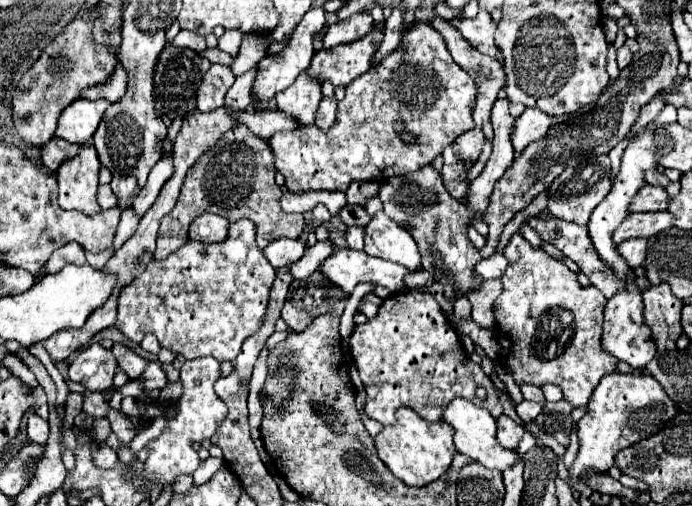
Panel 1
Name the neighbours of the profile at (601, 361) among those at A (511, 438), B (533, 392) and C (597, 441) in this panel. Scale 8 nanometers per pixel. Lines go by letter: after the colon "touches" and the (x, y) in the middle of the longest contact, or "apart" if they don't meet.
A: apart
B: touches (530, 384)
C: touches (597, 385)

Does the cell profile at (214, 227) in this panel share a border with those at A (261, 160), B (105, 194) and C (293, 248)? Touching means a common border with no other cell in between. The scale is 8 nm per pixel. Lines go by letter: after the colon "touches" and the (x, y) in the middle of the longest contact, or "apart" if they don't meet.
A: touches (201, 214)
B: apart
C: apart

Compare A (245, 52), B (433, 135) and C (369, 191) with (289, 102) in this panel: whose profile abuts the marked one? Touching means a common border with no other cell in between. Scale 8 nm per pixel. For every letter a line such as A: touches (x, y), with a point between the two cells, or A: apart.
A: apart
B: touches (306, 126)
C: apart

